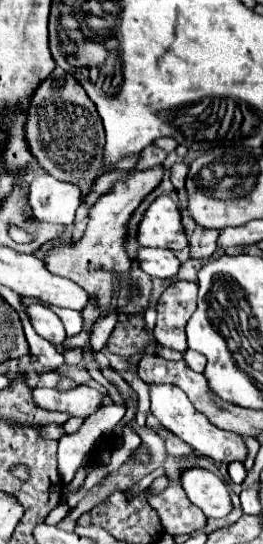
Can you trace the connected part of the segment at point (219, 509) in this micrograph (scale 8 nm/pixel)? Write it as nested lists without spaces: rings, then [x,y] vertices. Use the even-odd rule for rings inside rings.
[[[196,467],[182,473],[182,487],[188,499],[202,509],[206,517],[226,517],[232,511],[228,485],[208,469]]]

